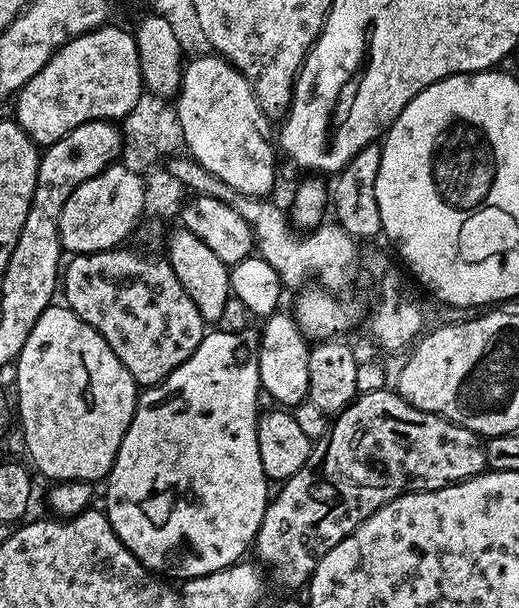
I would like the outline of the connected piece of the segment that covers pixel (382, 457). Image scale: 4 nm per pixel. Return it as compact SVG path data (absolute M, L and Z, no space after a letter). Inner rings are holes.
M395 390L361 392L343 412L339 413L339 415L331 421L330 431L326 439L319 439L313 443L312 452L306 458L302 470L298 470L298 474L294 474L289 480L283 481L283 483L279 485L279 491L276 493L276 496L269 499L268 509L262 518L262 526L256 535L254 553L256 552L257 558L255 557L255 559L266 569L271 583L273 580L280 588L303 589L308 581L311 580L314 570L322 557L330 550L334 550L334 546L338 546L338 542L342 542L342 538L346 538L346 534L350 534L354 531L363 520L370 518L370 514L374 514L374 510L378 510L386 502L390 502L394 498L398 498L407 492L438 490L439 488L445 488L451 484L456 484L460 480L469 480L472 476L476 476L487 468L488 450L486 444L475 432L466 430L457 424L451 424L449 420L443 420L441 416L435 416L434 414L423 412L414 406L410 406L410 402L406 402L402 399L400 393Z

